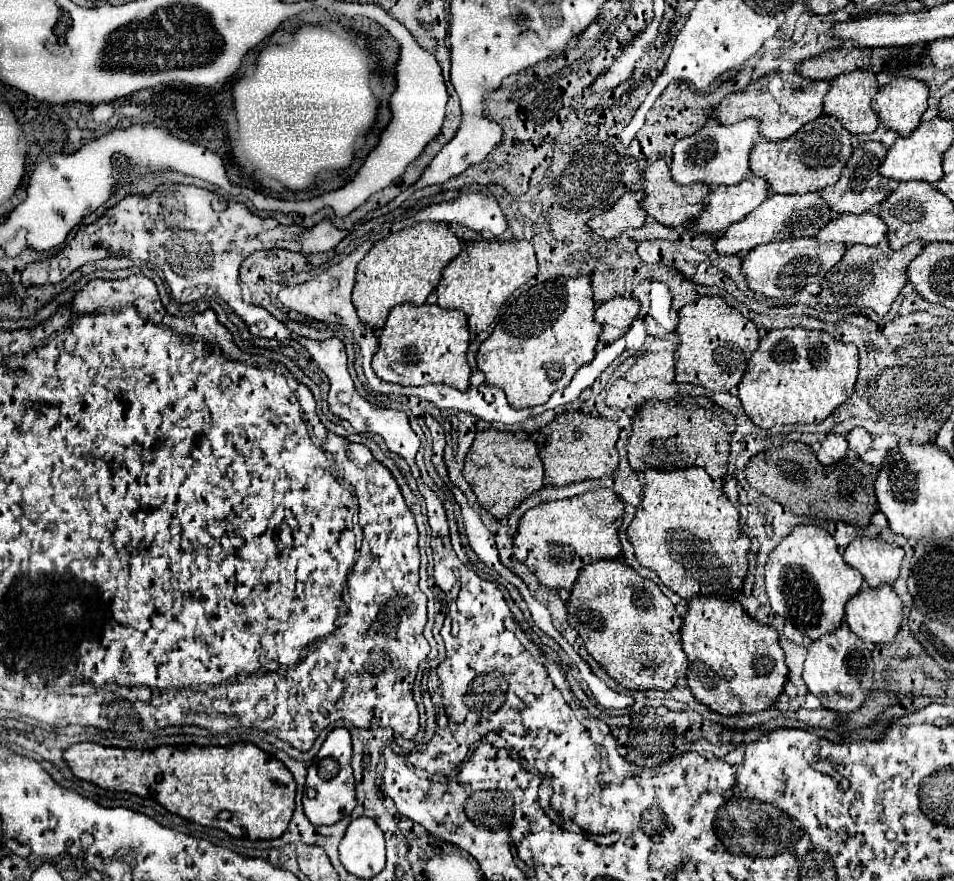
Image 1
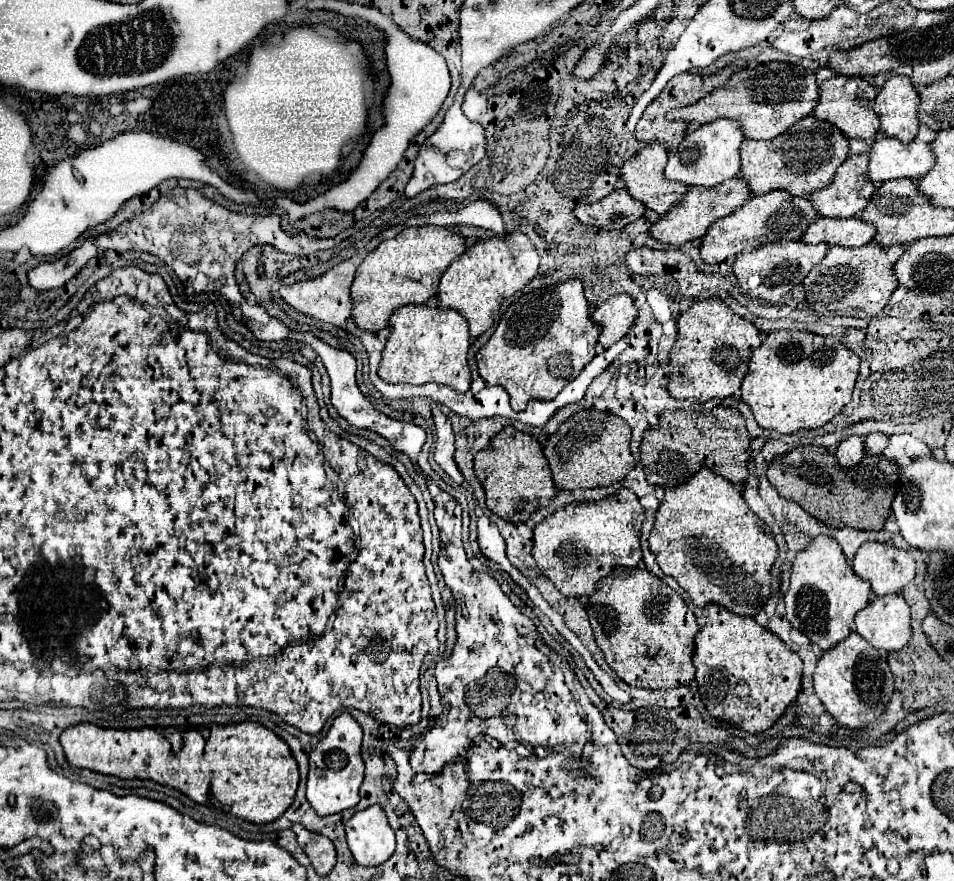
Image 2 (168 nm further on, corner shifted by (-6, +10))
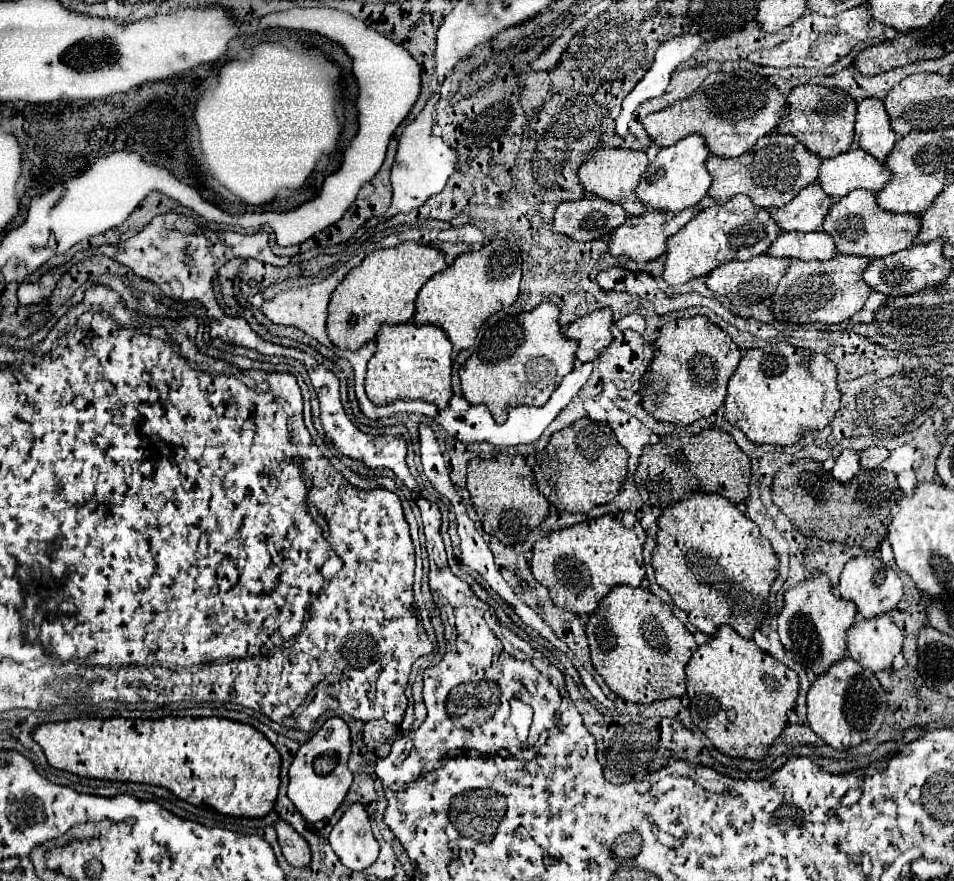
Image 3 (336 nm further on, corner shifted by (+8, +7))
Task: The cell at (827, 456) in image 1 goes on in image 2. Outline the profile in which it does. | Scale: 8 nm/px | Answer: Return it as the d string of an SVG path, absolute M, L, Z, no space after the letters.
M846 436L836 448L836 458L840 466L854 466L862 460L862 456L864 456L864 442L860 436Z

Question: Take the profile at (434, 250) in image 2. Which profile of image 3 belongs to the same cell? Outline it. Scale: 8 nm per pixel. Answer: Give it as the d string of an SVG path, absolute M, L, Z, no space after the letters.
M412 241L368 255L332 293L326 321L326 331L332 345L338 349L356 351L358 347L372 341L382 325L400 325L410 321L414 315L418 291L432 275L444 269L446 261L438 249Z

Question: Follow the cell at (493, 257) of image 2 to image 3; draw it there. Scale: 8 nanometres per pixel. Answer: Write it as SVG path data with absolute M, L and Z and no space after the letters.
M500 239L490 241L480 251L456 257L446 271L436 273L420 289L416 297L414 323L438 325L440 329L444 329L450 343L454 345L454 351L470 349L484 321L490 315L498 313L500 309L508 309L514 305L522 275L520 265L522 265L520 249L514 243Z

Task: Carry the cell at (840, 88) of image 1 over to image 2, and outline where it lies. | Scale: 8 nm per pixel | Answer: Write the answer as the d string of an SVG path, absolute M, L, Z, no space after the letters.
M838 74L820 84L820 100L812 114L840 128L848 140L852 138L866 140L880 130L880 118L874 112L874 98L876 98L876 88L868 80L864 80L862 76Z

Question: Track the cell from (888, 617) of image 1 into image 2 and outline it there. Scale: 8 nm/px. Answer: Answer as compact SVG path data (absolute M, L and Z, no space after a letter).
M902 594L896 596L872 596L868 606L856 614L856 632L866 638L878 650L900 650L910 640L910 606Z

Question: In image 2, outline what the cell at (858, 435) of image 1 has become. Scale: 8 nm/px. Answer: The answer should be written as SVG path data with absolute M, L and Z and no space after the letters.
M872 432L864 438L864 444L866 444L866 454L872 454L872 456L878 456L882 454L882 450L886 448L888 444L888 436L886 434L880 434L880 432Z

